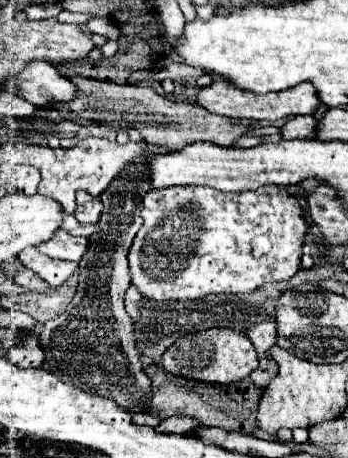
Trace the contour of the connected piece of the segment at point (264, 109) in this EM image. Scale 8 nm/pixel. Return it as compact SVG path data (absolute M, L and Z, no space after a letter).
M216 79L210 87L200 89L198 93L198 105L208 109L210 113L224 115L224 117L246 117L246 119L258 119L258 121L276 121L292 115L314 115L322 101L318 99L318 93L312 83L300 83L296 87L284 89L280 93L266 93L266 95L254 95L250 91L238 89L234 83Z

